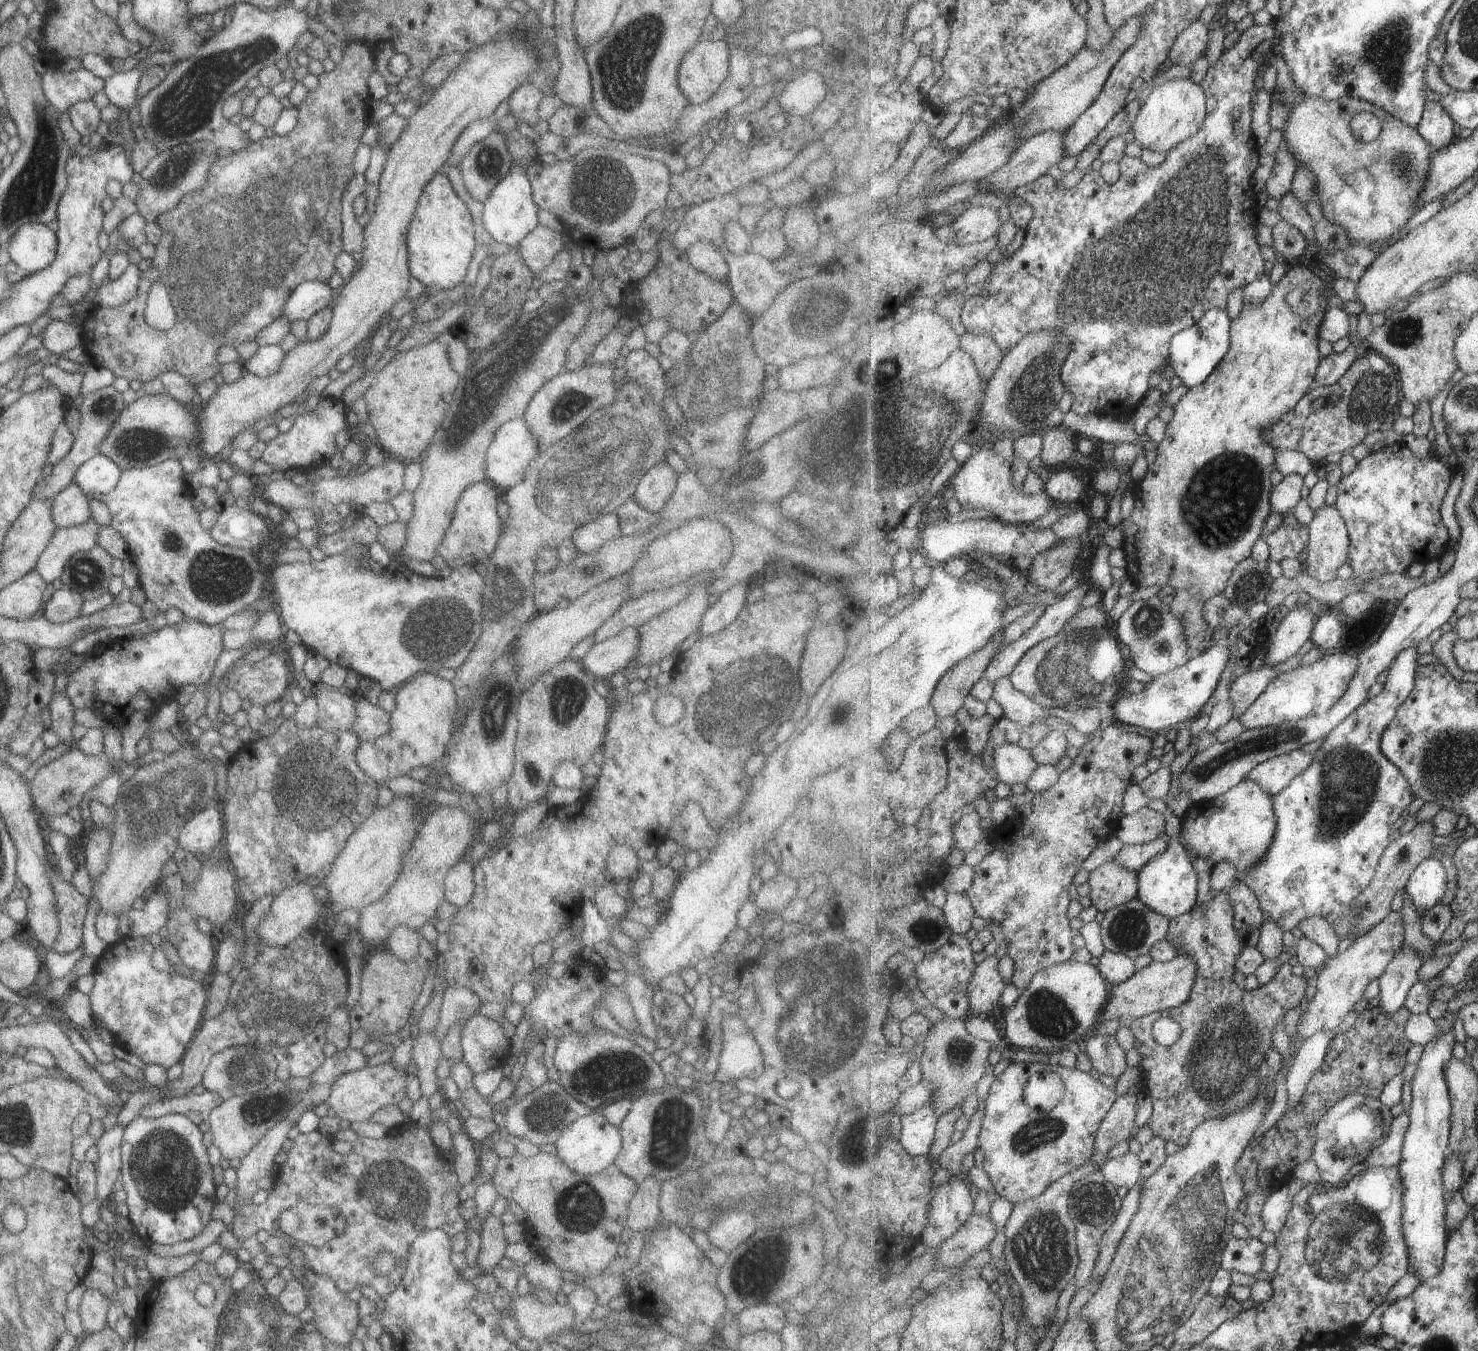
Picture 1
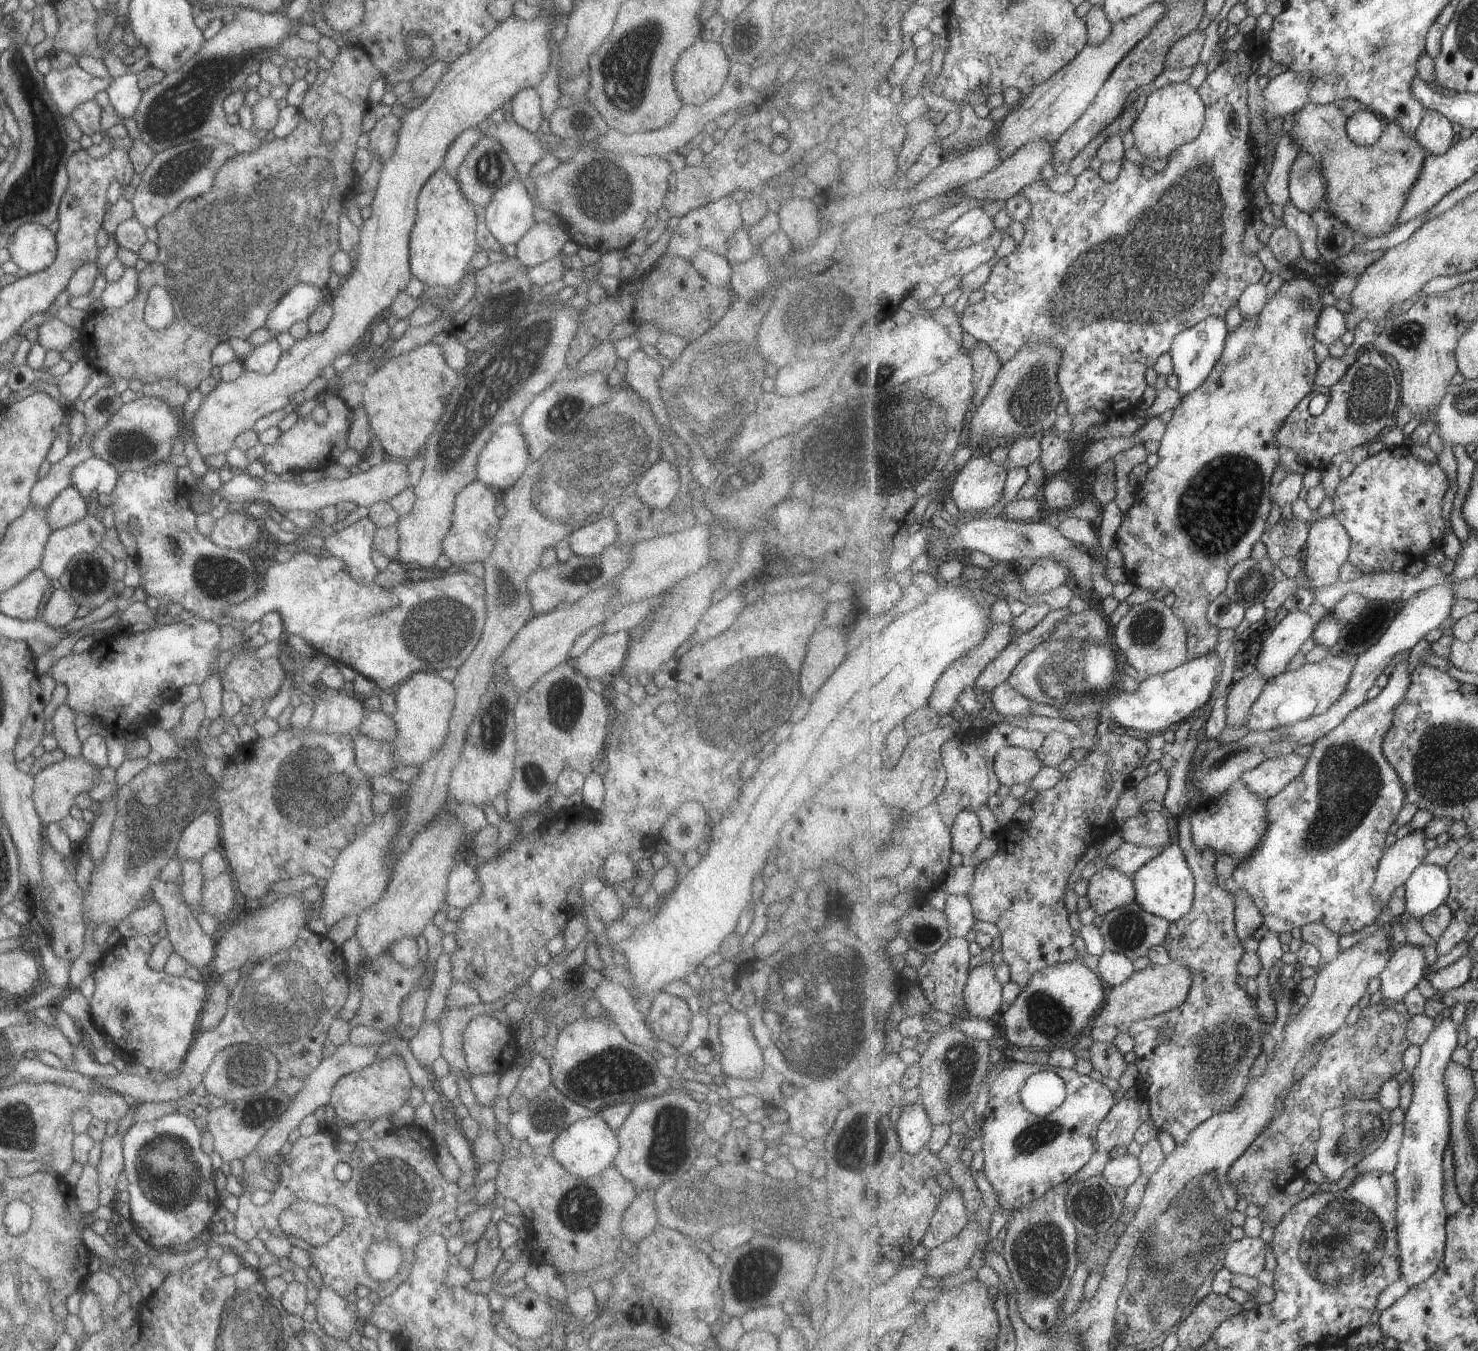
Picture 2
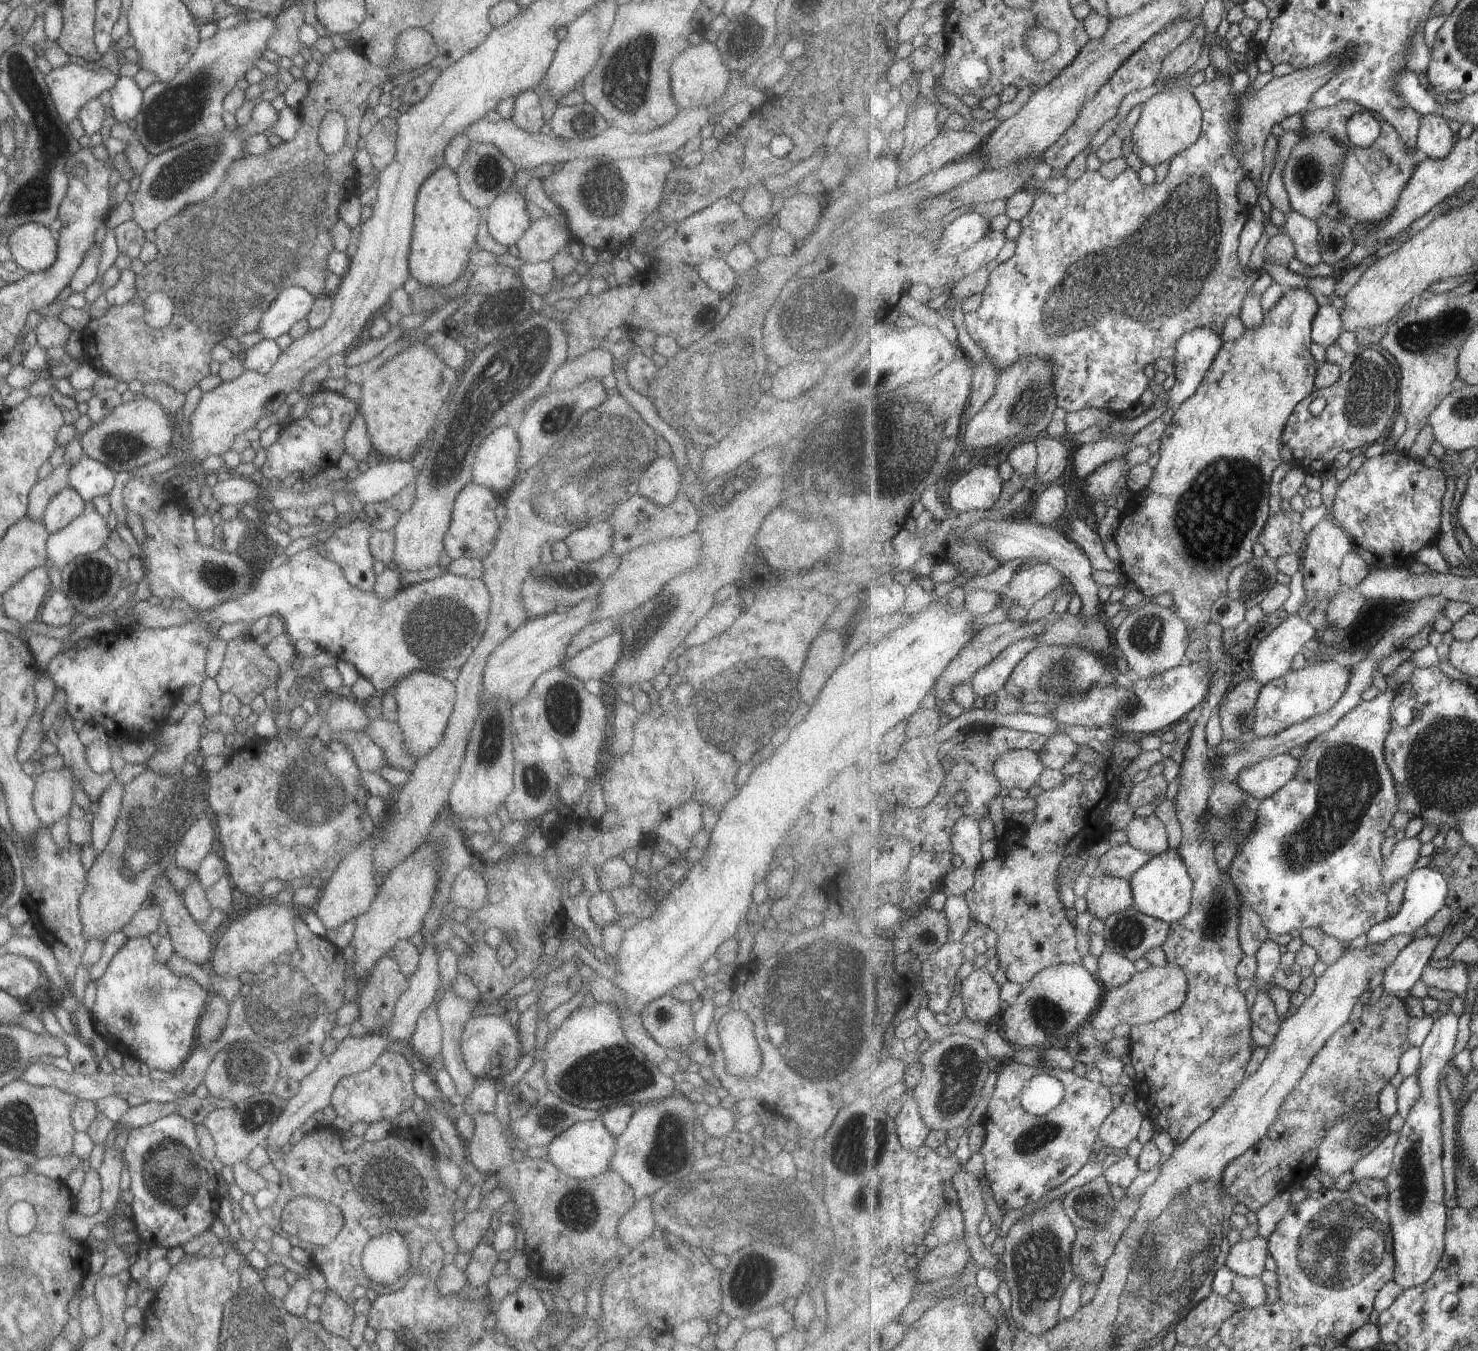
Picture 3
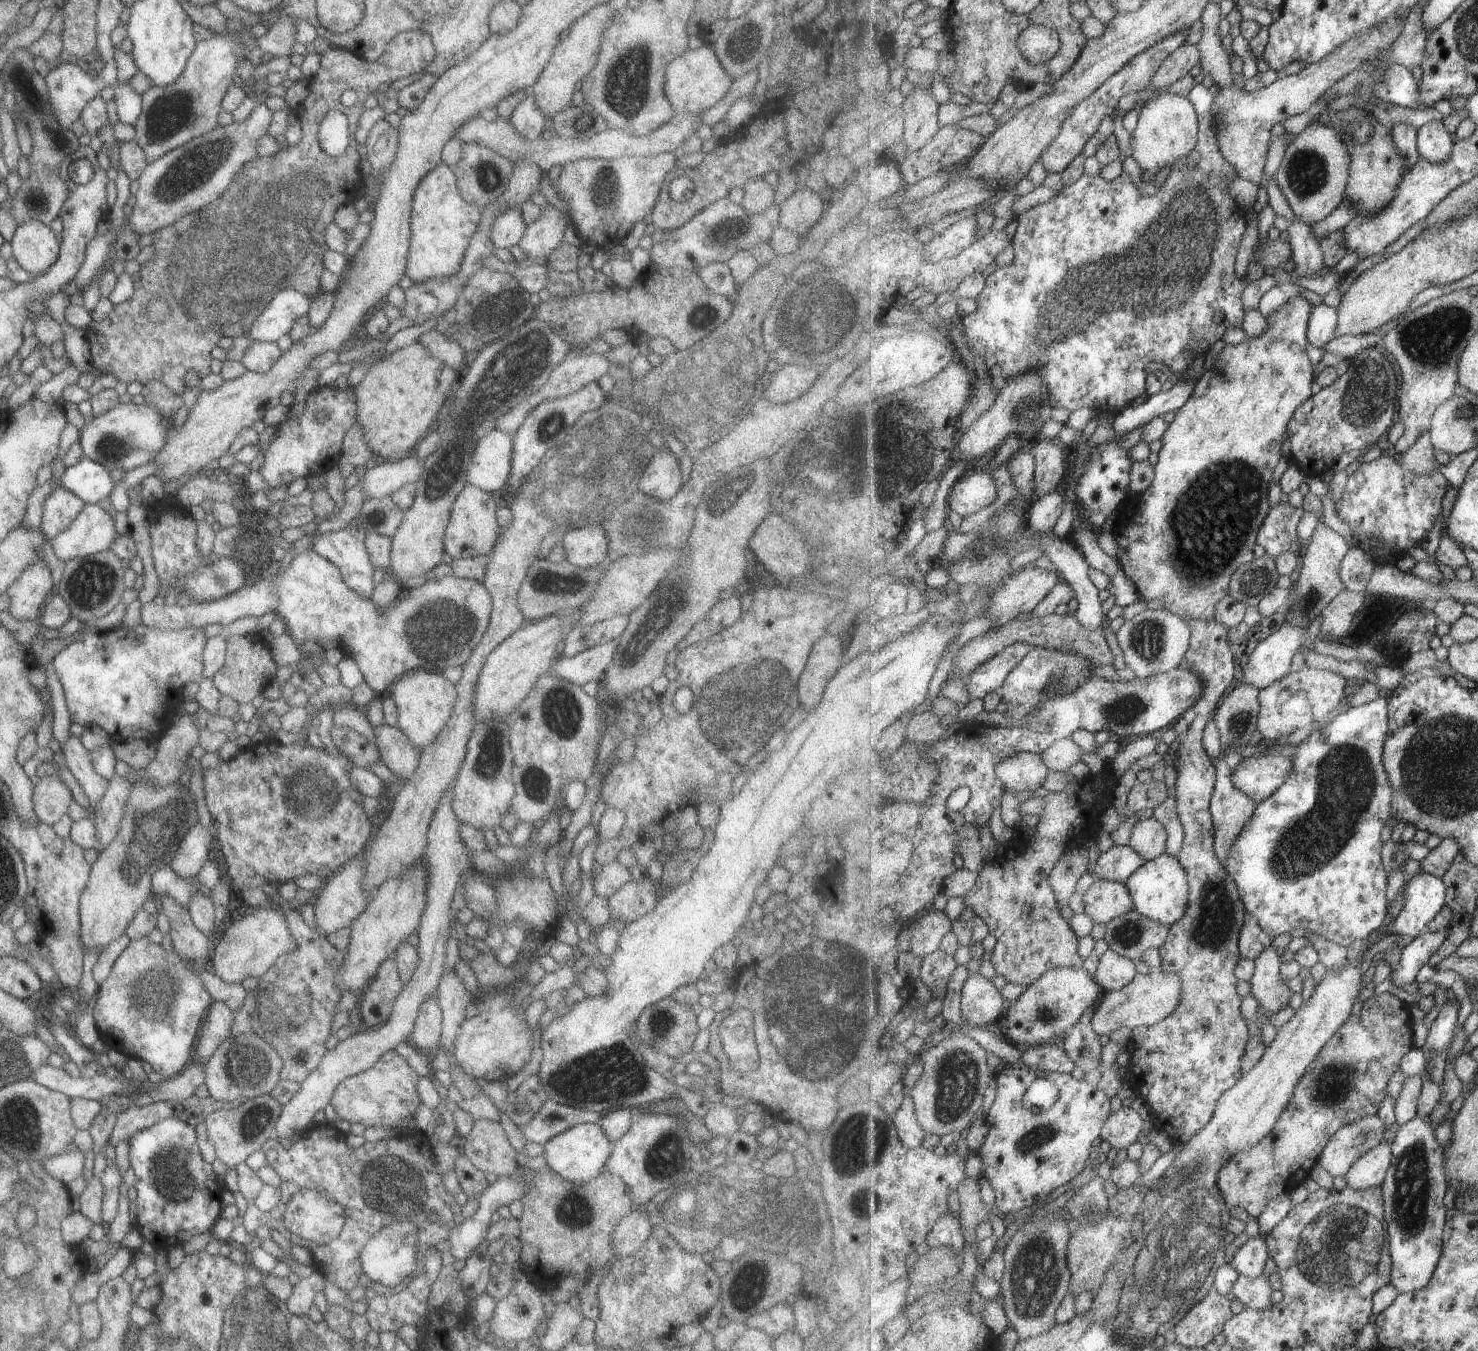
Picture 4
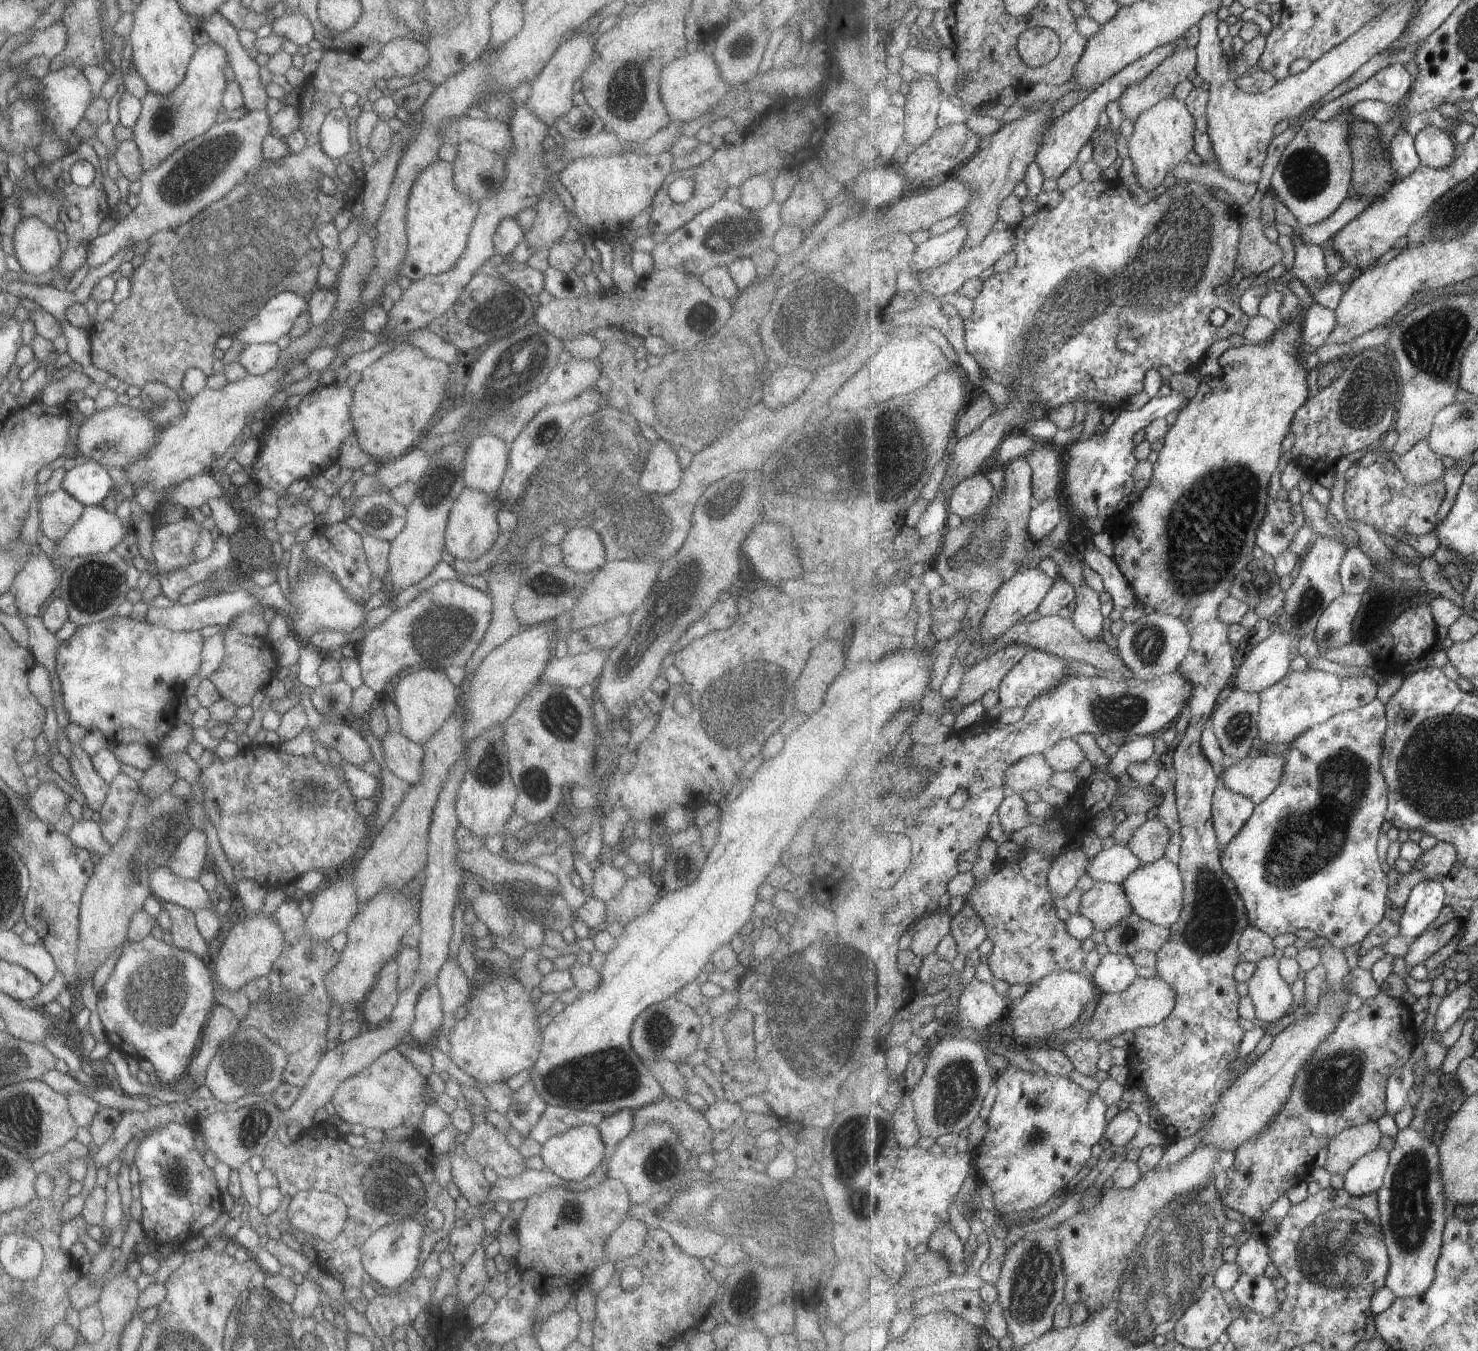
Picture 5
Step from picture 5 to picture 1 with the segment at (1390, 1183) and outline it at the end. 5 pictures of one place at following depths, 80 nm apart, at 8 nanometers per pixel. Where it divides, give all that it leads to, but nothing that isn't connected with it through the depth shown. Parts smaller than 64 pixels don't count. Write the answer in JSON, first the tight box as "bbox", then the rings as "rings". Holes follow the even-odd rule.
{"bbox":[1398,1024,1457,1280],"rings":[[[1443,1024],[1440,1035],[1424,1046],[1424,1053],[1416,1064],[1417,1070],[1411,1082],[1413,1098],[1409,1106],[1410,1127],[1404,1140],[1402,1162],[1398,1164],[1406,1190],[1403,1195],[1403,1228],[1409,1249],[1410,1272],[1423,1280],[1437,1276],[1442,1271],[1449,1239],[1443,1173],[1450,1152],[1452,1102],[1446,1081],[1446,1064],[1454,1057],[1457,1043],[1453,1029]]]}

